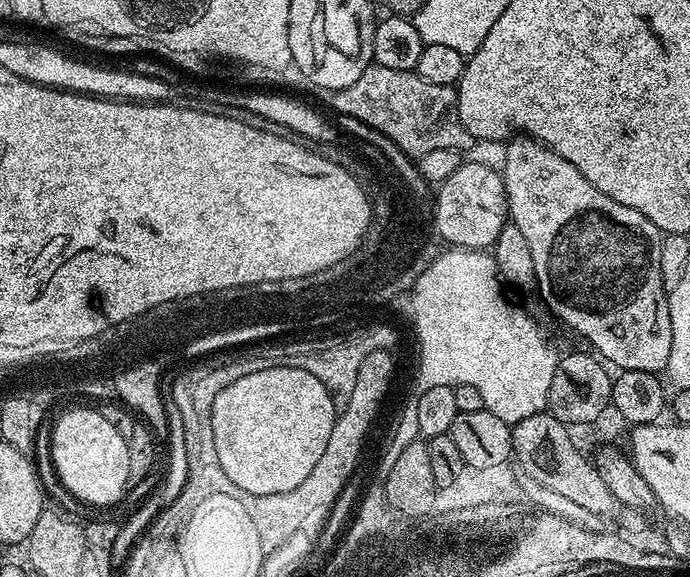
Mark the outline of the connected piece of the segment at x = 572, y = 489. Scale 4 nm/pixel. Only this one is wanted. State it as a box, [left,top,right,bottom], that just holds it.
[511,410,618,518]

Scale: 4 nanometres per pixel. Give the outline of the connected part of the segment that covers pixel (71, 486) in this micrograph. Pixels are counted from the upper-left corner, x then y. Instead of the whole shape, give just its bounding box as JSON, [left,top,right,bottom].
[52,408,130,508]

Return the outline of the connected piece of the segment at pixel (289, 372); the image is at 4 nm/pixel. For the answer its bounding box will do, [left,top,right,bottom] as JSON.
[210,368,338,495]

